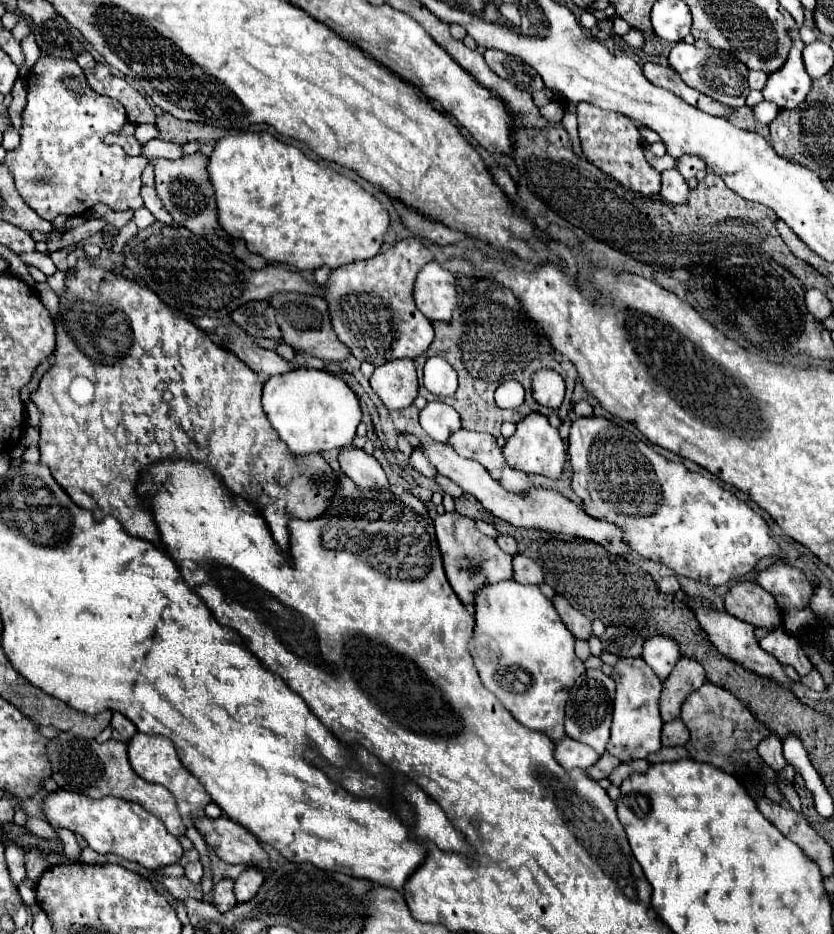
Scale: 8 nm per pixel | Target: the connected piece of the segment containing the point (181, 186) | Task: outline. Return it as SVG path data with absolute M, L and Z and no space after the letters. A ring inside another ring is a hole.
M201 152L193 156L185 156L179 160L155 160L155 192L161 198L165 210L173 216L173 220L185 228L189 228L195 236L217 236L219 220L217 220L217 202L215 190L207 174L209 158Z

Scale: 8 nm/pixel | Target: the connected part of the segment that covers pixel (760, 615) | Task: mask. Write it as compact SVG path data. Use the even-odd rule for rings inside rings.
M737 582L725 594L725 612L745 620L753 626L777 628L781 626L781 612L775 598L757 582Z

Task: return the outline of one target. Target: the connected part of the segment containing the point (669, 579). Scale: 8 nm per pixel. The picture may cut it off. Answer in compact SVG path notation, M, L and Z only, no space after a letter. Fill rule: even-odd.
M665 576L661 582L659 582L659 590L665 592L665 594L675 594L679 590L679 582L677 582L677 576Z

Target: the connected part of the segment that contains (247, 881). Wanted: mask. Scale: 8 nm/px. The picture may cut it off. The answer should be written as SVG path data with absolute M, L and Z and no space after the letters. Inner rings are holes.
M247 868L241 872L241 876L235 880L235 896L239 902L247 902L249 898L253 898L259 890L259 886L263 884L263 870L261 868Z

